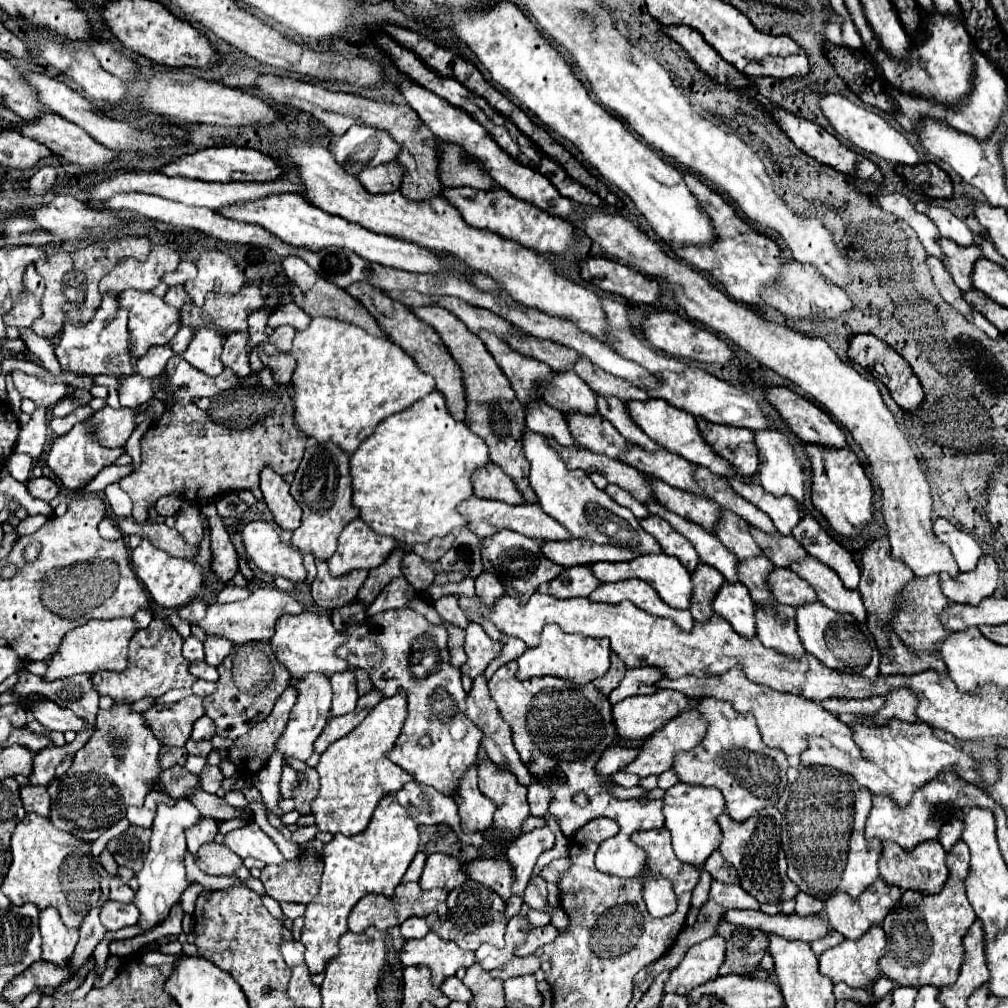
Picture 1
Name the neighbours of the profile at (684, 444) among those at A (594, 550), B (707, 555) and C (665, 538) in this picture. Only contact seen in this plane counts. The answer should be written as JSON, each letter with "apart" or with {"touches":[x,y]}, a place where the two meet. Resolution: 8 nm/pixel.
{"A":"apart","B":"apart","C":"apart"}

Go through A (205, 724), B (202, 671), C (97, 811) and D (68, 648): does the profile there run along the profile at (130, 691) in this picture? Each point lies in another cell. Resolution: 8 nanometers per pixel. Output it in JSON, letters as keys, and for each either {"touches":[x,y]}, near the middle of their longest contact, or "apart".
{"A":"apart","B":{"touches":[190,672]},"C":{"touches":[123,702]},"D":{"touches":[128,659]}}

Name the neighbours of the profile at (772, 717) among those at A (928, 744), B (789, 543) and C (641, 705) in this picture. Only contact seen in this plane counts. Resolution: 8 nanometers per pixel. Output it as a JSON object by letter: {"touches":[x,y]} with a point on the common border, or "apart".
{"A":{"touches":[830,742]},"B":"apart","C":{"touches":[676,690]}}

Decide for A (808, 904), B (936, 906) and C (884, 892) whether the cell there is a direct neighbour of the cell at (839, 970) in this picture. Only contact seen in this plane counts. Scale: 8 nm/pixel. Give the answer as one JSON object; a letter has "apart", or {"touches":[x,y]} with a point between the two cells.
{"A":"apart","B":{"touches":[885,948]},"C":{"touches":[862,934]}}

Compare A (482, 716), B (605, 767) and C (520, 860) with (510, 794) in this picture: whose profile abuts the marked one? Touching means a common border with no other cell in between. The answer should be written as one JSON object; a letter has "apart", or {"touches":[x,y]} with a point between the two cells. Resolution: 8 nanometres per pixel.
{"A":{"touches":[504,769]},"B":"apart","C":{"touches":[515,837]}}

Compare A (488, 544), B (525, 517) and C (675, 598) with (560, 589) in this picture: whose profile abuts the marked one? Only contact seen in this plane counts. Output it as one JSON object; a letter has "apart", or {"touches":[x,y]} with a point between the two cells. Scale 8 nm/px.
{"A":{"touches":[549,581]},"B":"apart","C":{"touches":[593,575]}}

